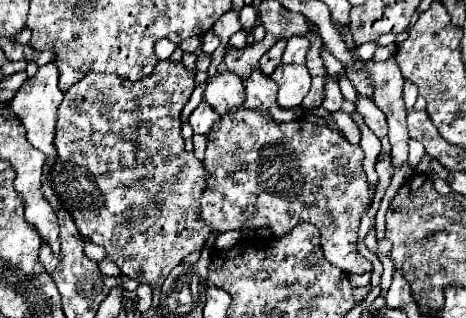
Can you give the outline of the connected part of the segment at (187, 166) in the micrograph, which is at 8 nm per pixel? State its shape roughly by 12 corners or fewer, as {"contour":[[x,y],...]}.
{"contour":[[162,60],[58,108],[56,194],[122,274],[164,284],[212,228]]}

